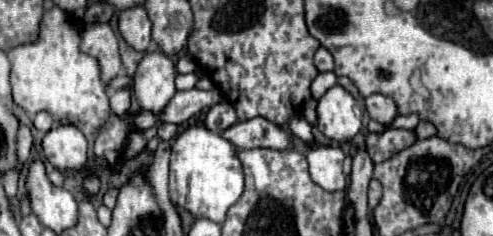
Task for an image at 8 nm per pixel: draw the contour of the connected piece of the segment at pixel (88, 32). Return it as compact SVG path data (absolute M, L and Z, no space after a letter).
M89 24L81 32L81 52L95 56L101 64L101 80L109 84L121 70L117 36L109 24Z

